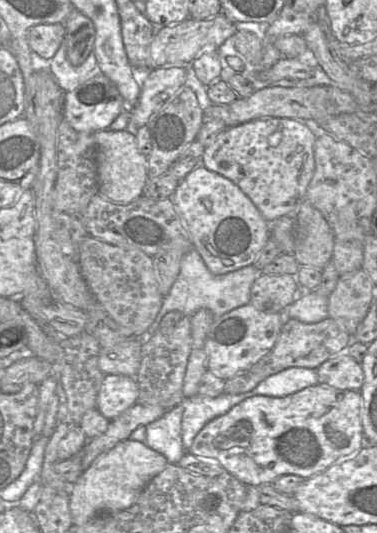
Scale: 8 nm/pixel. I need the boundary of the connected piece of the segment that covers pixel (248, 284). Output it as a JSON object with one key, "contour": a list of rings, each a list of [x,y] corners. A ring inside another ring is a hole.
{"contour":[[[192,247],[184,253],[179,274],[168,294],[163,297],[161,309],[148,328],[147,335],[157,331],[165,314],[173,310],[192,316],[197,310],[207,308],[216,318],[251,303],[251,288],[260,274],[261,270],[252,264],[226,274],[215,275],[209,271],[200,254]]]}

